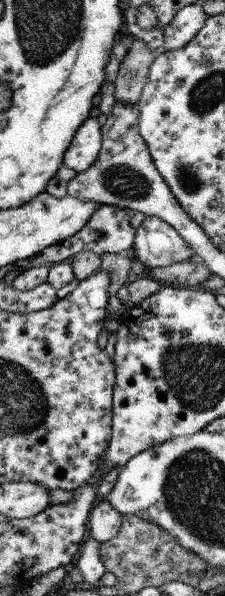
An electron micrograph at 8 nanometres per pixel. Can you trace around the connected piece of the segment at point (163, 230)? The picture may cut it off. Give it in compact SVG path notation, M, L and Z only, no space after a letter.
M145 216L146 219L136 229L132 248L134 254L146 268L172 266L181 262L197 262L191 244L179 234L175 227L170 226L161 218Z

